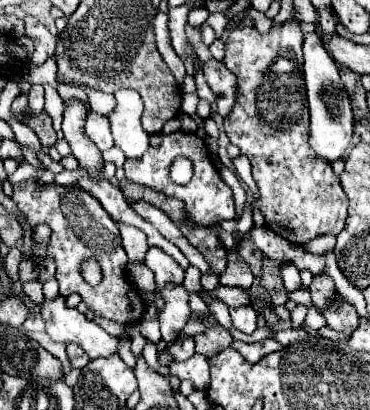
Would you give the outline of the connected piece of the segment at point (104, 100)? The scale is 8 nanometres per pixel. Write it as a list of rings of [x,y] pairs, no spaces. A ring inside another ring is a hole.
[[[65,82],[65,84],[73,86],[73,88],[81,88],[87,94],[93,112],[99,112],[99,114],[107,116],[115,108],[115,96],[113,94],[105,94],[101,90],[95,90],[95,88],[89,88],[85,84],[77,84],[77,82]]]

